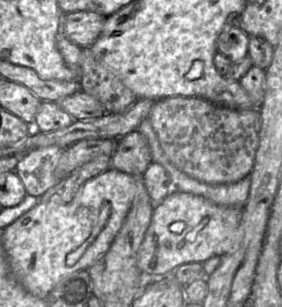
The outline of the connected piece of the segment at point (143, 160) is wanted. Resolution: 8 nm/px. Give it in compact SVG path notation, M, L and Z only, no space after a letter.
M132 131L118 139L110 167L136 177L142 176L151 162L147 139L140 132Z

